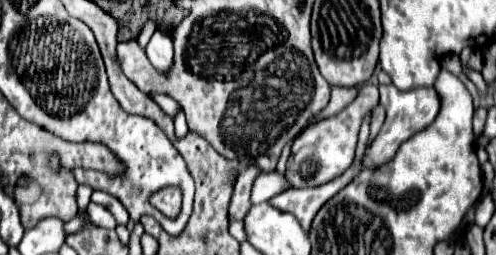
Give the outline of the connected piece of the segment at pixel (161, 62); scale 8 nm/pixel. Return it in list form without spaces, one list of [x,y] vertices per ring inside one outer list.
[[[156,31],[146,47],[146,55],[150,59],[150,63],[160,71],[166,73],[170,69],[170,65],[174,63],[174,47],[172,47],[172,39],[166,37],[164,33]]]

